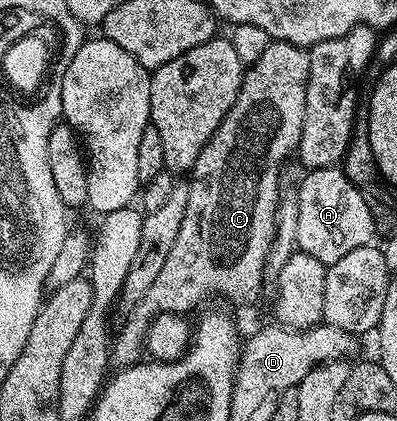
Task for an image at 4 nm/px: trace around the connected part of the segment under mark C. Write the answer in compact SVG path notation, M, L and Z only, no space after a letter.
M272 40L269 46L265 46L265 51L261 54L261 58L257 58L257 62L244 71L241 90L237 94L237 102L233 102L229 114L225 114L221 126L217 126L217 130L209 138L205 150L201 150L194 168L189 173L189 202L185 202L185 218L181 222L181 230L177 234L177 242L173 242L173 251L169 253L169 258L165 258L165 266L161 270L161 274L157 274L157 279L153 282L153 286L149 286L145 298L141 298L141 302L130 305L128 312L131 313L128 314L127 321L120 326L119 333L116 336L114 333L113 343L111 344L111 364L116 369L129 368L132 364L140 363L144 359L145 349L143 343L147 337L149 322L153 322L153 318L157 318L157 314L162 312L191 314L191 311L198 304L205 303L210 296L220 296L221 299L228 300L231 304L251 304L258 298L259 291L263 288L263 280L265 281L267 256L271 252L271 243L275 241L275 214L279 211L279 201L281 199L279 175L283 172L283 163L290 156L292 159L293 153L298 149L299 139L303 133L305 90L309 82L310 57L311 53L306 48L299 48L295 44L290 44L288 40Z

